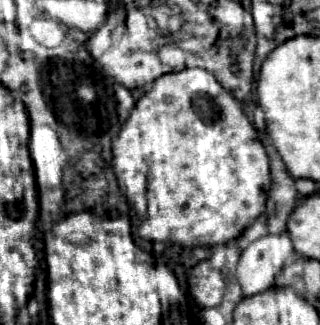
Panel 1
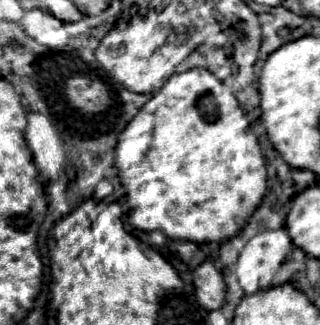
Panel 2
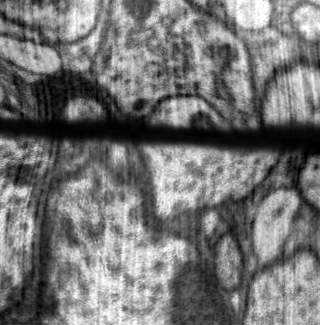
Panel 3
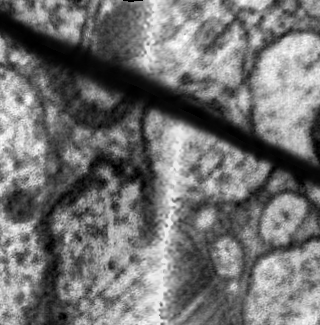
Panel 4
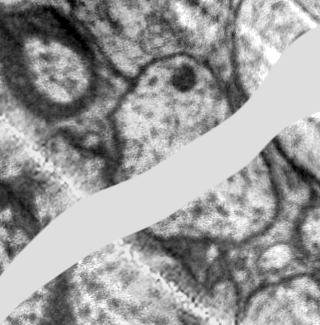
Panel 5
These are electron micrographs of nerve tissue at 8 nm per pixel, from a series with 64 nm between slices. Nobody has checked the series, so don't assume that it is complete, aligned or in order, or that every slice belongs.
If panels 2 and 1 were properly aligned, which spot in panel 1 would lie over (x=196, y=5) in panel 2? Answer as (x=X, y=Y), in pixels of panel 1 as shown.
(x=193, y=10)

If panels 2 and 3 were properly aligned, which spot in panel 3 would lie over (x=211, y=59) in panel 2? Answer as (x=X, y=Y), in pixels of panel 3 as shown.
(x=205, y=88)

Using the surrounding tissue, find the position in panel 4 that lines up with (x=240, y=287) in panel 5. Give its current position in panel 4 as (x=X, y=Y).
(x=249, y=245)

